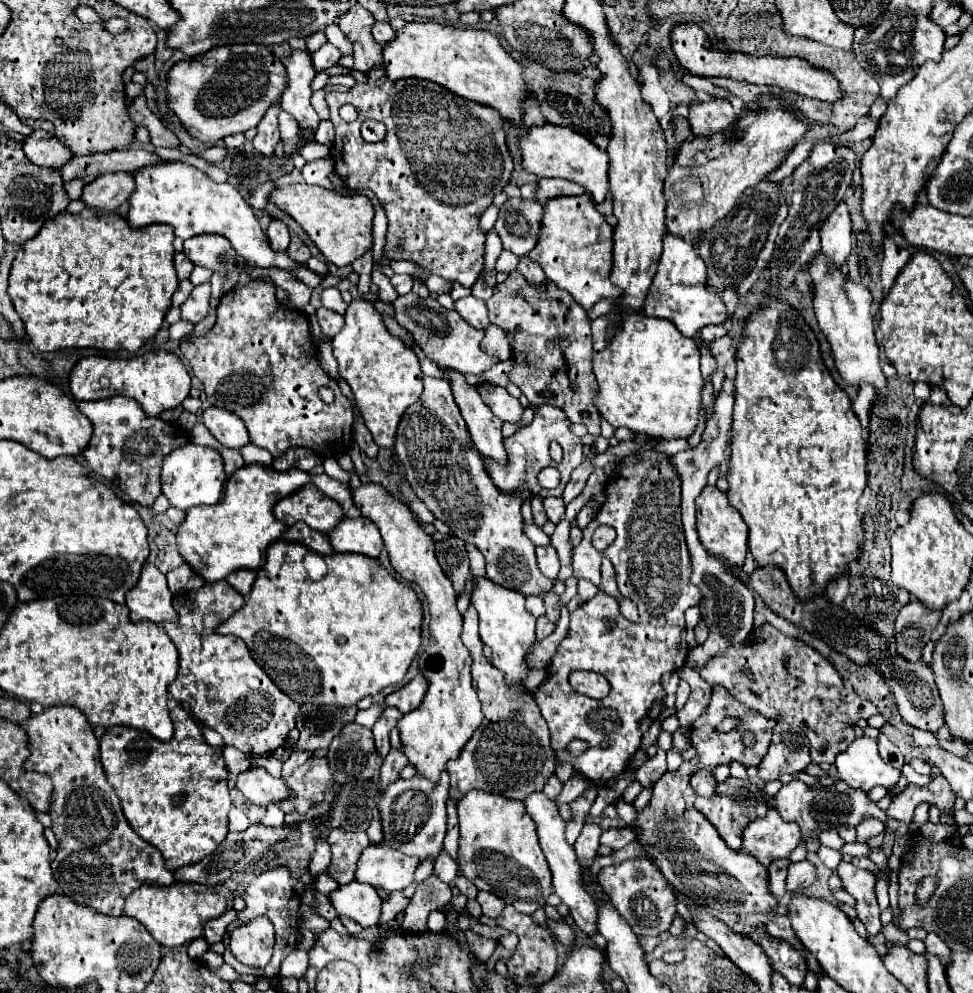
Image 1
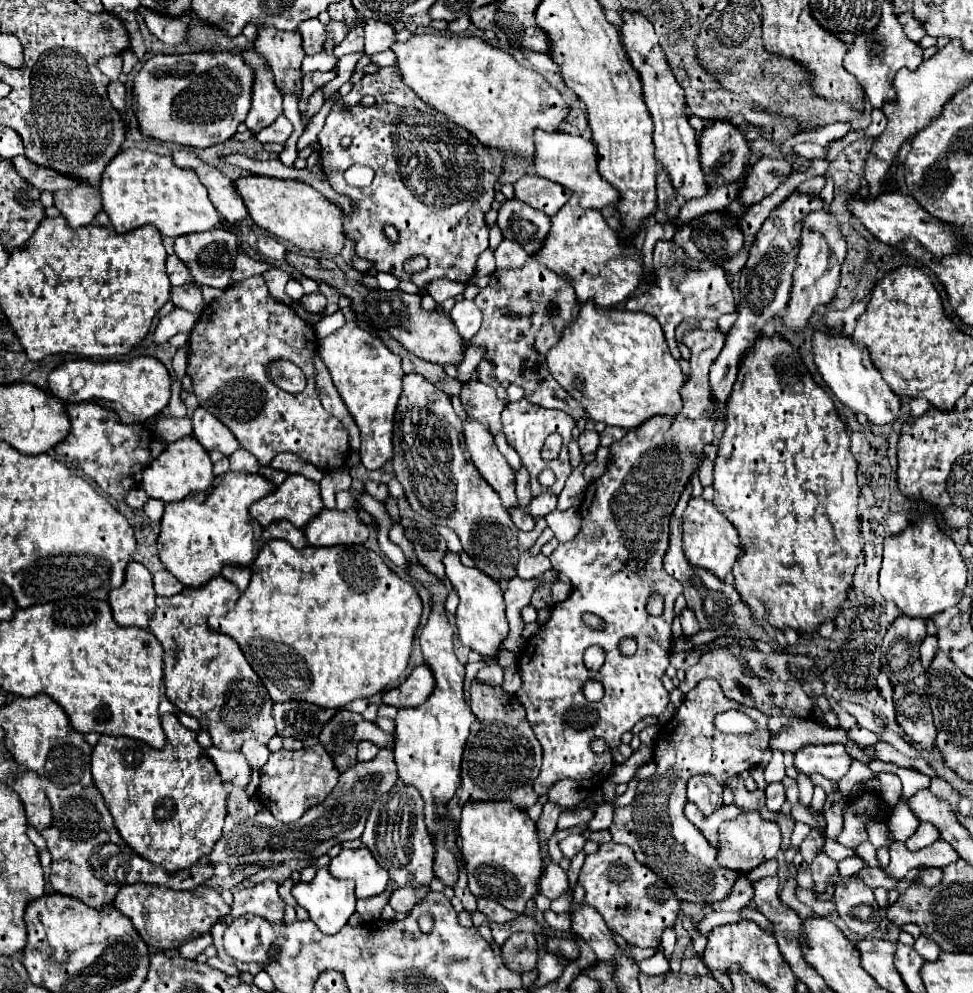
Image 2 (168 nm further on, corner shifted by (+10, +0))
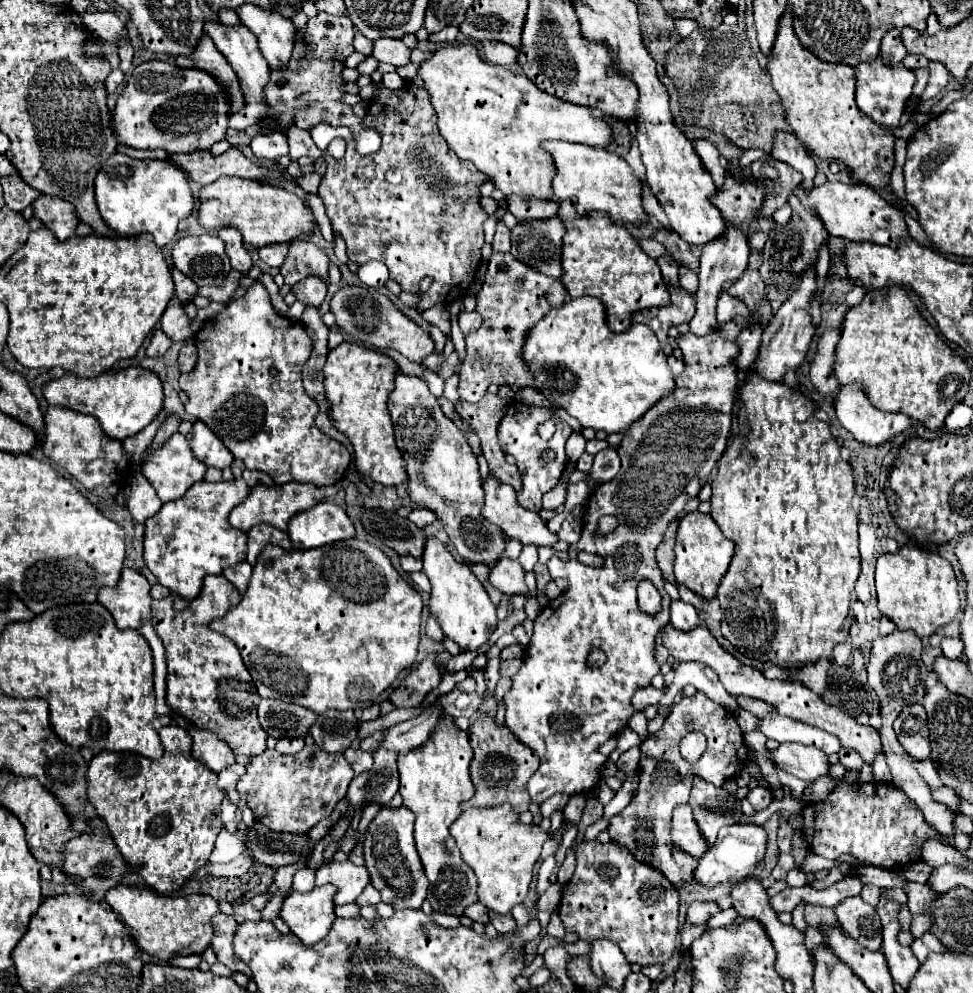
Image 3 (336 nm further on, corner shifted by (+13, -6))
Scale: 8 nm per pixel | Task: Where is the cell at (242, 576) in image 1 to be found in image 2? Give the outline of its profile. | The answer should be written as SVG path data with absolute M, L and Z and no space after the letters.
M225 566L221 574L223 574L227 580L235 582L237 588L239 588L239 592L243 592L243 590L247 588L249 580L251 580L251 570L249 570L249 566Z

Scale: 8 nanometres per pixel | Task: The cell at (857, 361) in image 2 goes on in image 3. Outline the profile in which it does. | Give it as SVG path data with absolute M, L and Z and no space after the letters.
M848 384L848 386L840 386L836 398L834 398L834 410L836 416L840 420L840 424L860 442L864 444L882 444L888 442L892 436L904 432L910 426L910 418L906 414L888 414L882 412L878 408L874 408L874 404L870 404L866 392L862 392L862 384Z

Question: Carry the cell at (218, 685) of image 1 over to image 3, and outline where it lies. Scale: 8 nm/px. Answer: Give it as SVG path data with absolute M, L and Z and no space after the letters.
M206 576L204 588L194 600L182 600L176 594L152 602L152 626L166 648L168 692L166 704L178 716L188 718L196 728L214 732L234 754L256 756L266 750L266 732L258 724L258 692L252 676L240 658L236 644L210 630L208 624L224 616L240 602L240 594L224 576Z

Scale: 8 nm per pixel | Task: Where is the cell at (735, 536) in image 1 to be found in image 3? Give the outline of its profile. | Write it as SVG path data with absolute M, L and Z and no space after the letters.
M696 510L682 518L678 526L674 554L676 554L676 560L674 560L676 580L692 588L692 592L696 592L698 596L714 598L718 584L730 566L730 560L734 554L734 542L722 534L722 530L718 528L718 524L712 520L710 514L702 514Z

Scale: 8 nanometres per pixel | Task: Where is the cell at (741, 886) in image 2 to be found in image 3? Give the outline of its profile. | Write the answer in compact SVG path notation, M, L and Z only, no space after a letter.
M692 902L690 908L688 908L686 922L690 922L690 924L706 924L718 912L720 912L720 906L716 902Z

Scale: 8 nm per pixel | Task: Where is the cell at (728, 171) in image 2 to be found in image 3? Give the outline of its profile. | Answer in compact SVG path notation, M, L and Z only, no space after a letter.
M726 172L724 186L722 186L722 190L716 192L712 202L722 212L722 216L728 220L728 224L738 226L742 232L746 232L746 234L752 234L756 230L770 232L776 226L774 220L756 218L756 214L762 206L764 194L766 192L762 188L758 188L754 182L734 180L734 176L730 176L730 172Z

